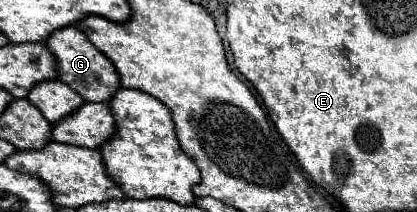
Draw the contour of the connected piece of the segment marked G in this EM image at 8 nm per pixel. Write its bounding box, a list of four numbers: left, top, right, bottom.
[45,26,119,102]

